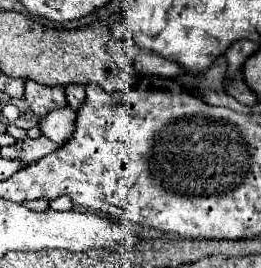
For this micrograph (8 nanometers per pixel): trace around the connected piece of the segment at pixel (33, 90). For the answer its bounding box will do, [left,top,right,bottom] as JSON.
[25,81,67,117]

